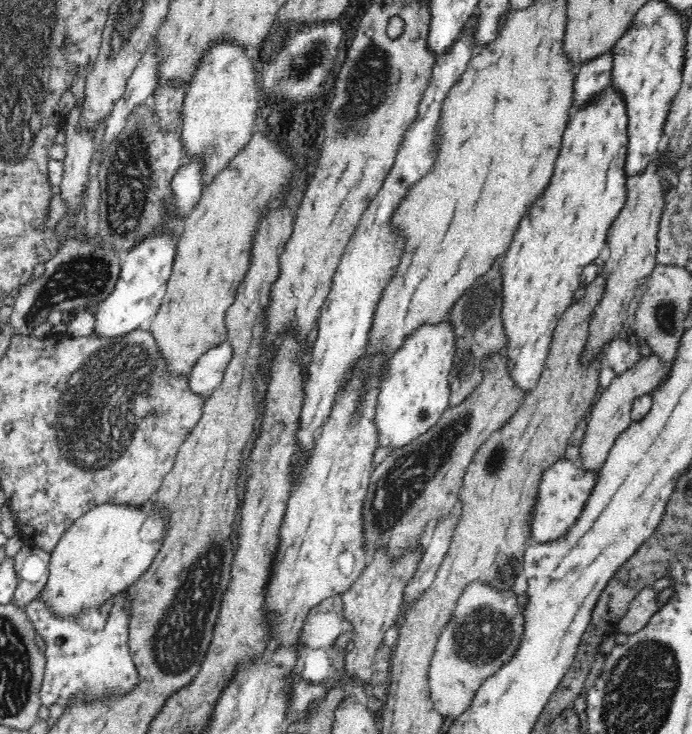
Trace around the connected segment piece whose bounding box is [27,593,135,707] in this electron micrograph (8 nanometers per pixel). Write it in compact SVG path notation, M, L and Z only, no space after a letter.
M123 593L110 599L100 610L90 611L88 615L78 619L77 622L63 622L60 619L51 618L39 602L34 600L29 604L27 608L28 617L32 620L32 626L41 635L46 646L44 672L39 691L42 704L49 707L57 702L63 706L72 691L84 688L102 688L104 684L130 689L135 680L135 668L127 650L126 615L122 612L122 606Z

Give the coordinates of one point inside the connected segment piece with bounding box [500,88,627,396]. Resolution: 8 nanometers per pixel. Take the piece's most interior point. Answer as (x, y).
(566, 229)

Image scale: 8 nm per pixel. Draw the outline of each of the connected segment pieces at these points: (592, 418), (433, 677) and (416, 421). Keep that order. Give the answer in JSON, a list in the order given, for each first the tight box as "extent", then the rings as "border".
[{"extent":[580,351,666,470],"border":[[[652,351],[648,356],[640,355],[639,360],[631,368],[624,369],[623,372],[612,378],[612,382],[598,396],[598,402],[591,408],[587,424],[588,432],[582,442],[580,464],[585,465],[586,468],[600,470],[619,433],[623,432],[631,422],[631,408],[634,399],[646,392],[651,392],[663,380],[665,374],[666,362],[662,360],[661,353]]]},{"extent":[429,584,521,717],"border":[[[472,584],[465,588],[451,623],[438,639],[429,668],[433,700],[445,717],[456,717],[466,708],[483,677],[490,676],[490,672],[494,672],[499,662],[518,644],[520,632],[521,608],[511,591],[498,595],[498,592],[482,584]]]},{"extent":[373,321,454,451],"border":[[[447,321],[436,328],[422,328],[421,332],[410,343],[406,344],[402,350],[397,352],[397,358],[394,359],[393,374],[390,375],[388,380],[385,380],[385,382],[381,384],[381,390],[376,394],[375,416],[373,421],[376,432],[377,448],[388,448],[388,450],[392,451],[396,451],[400,448],[408,448],[410,445],[414,444],[416,440],[421,439],[422,436],[426,435],[426,432],[429,432],[430,428],[433,428],[433,426],[441,419],[441,416],[445,414],[445,410],[451,407],[449,405],[449,400],[453,387],[452,384],[448,382],[448,375],[452,369],[454,359],[454,340],[452,340],[452,338],[454,337]]]}]

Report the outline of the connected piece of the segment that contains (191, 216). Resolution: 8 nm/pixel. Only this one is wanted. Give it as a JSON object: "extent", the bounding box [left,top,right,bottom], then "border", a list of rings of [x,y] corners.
{"extent":[148,132,295,379],"border":[[[256,132],[249,146],[213,180],[212,184],[201,190],[198,202],[190,206],[185,218],[184,232],[176,240],[178,248],[175,250],[174,262],[166,282],[165,296],[148,330],[154,338],[158,356],[163,360],[164,376],[167,376],[167,379],[187,376],[202,355],[227,342],[223,317],[231,301],[234,301],[236,288],[250,260],[250,234],[254,232],[258,216],[262,216],[266,204],[270,204],[270,198],[278,192],[278,188],[282,188],[282,184],[288,182],[294,166],[295,163],[290,161],[289,155],[280,145]]]}

